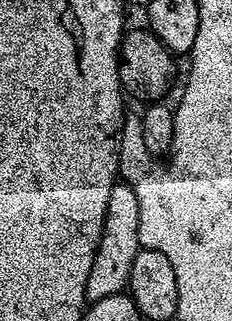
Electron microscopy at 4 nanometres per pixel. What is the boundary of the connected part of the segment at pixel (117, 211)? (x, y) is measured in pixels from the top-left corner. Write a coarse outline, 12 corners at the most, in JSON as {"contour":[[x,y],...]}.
{"contour":[[115,183],[85,282],[88,301],[126,289],[140,249],[137,194]]}

